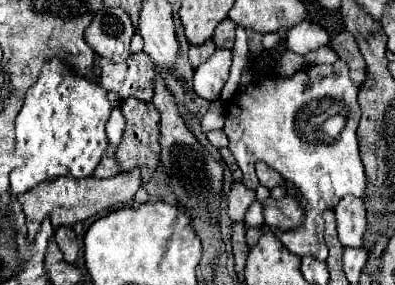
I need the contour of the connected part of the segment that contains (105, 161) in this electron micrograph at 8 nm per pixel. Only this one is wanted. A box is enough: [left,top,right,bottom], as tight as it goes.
[94,154,120,178]

